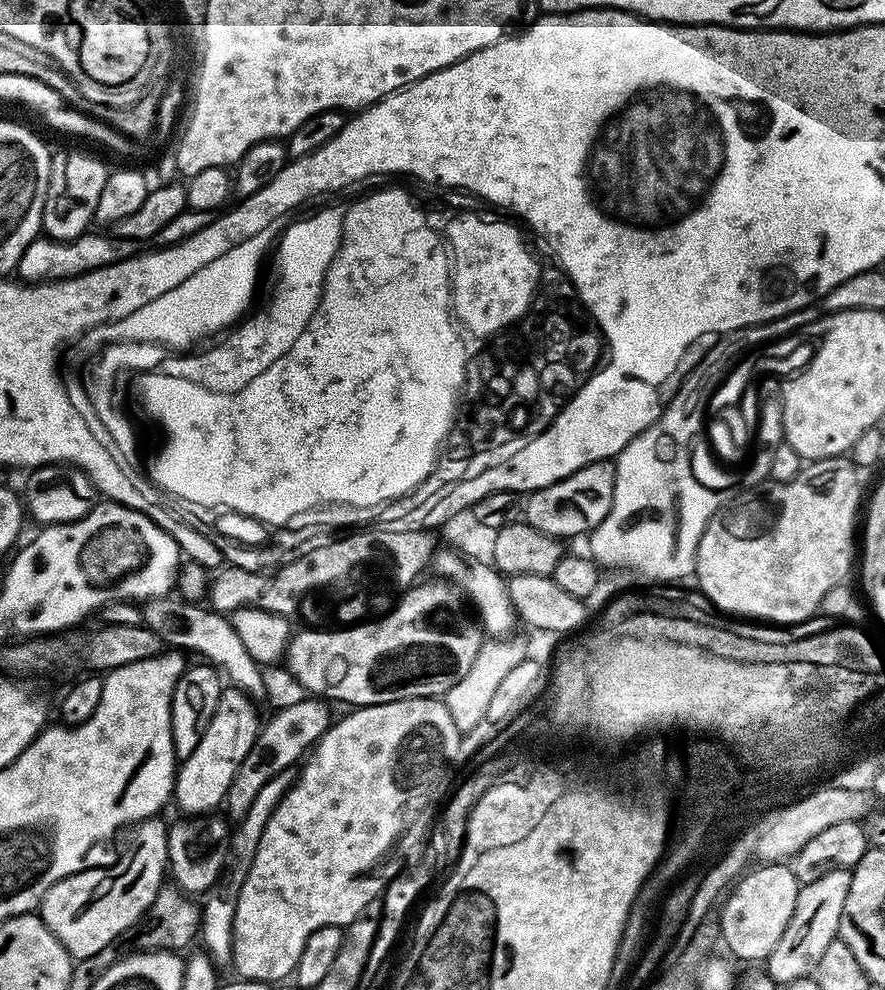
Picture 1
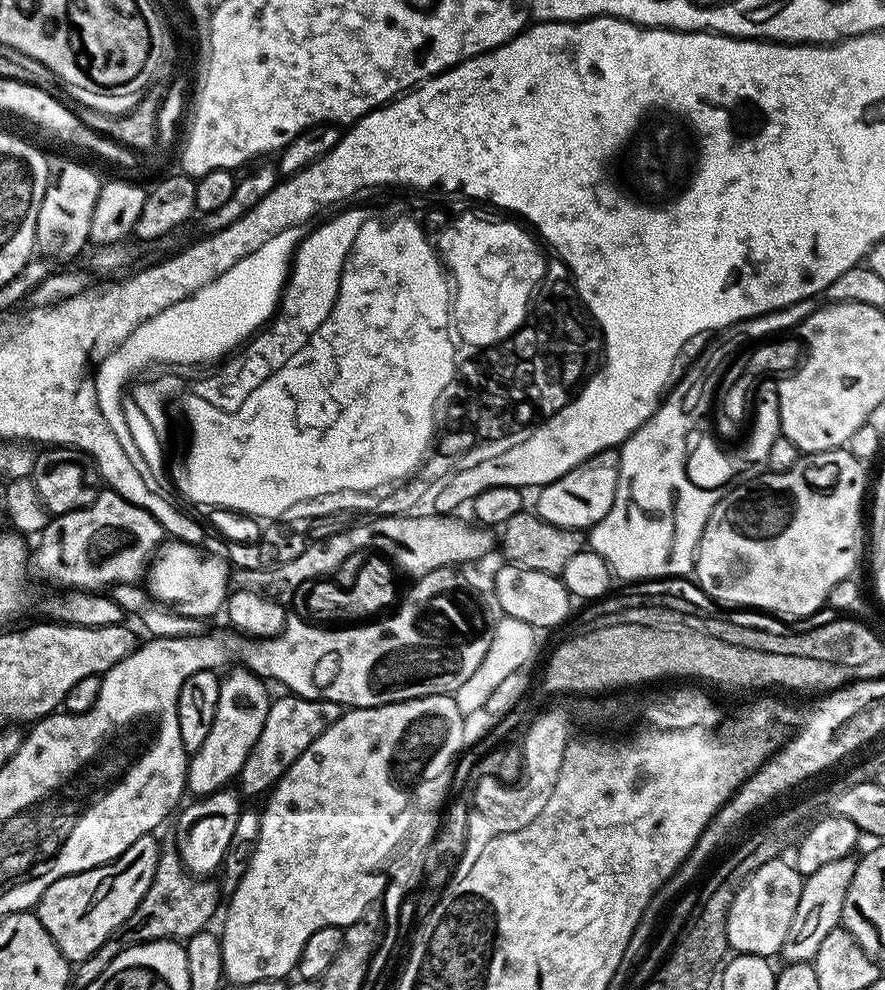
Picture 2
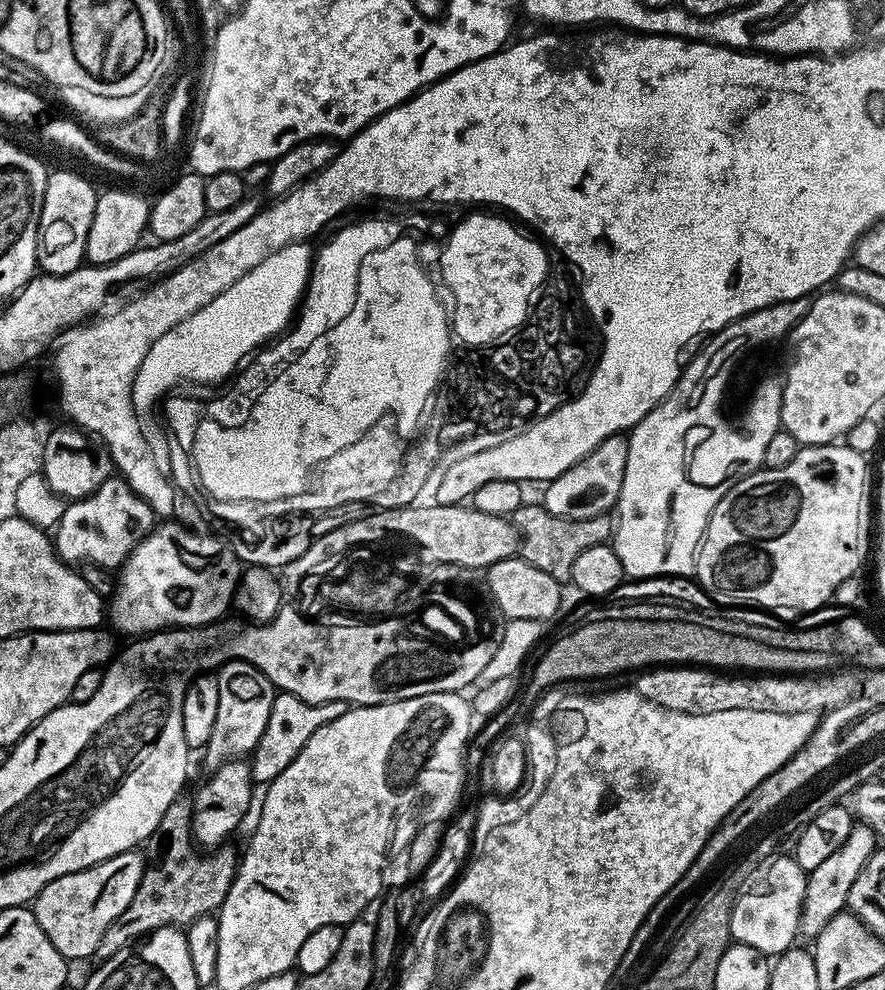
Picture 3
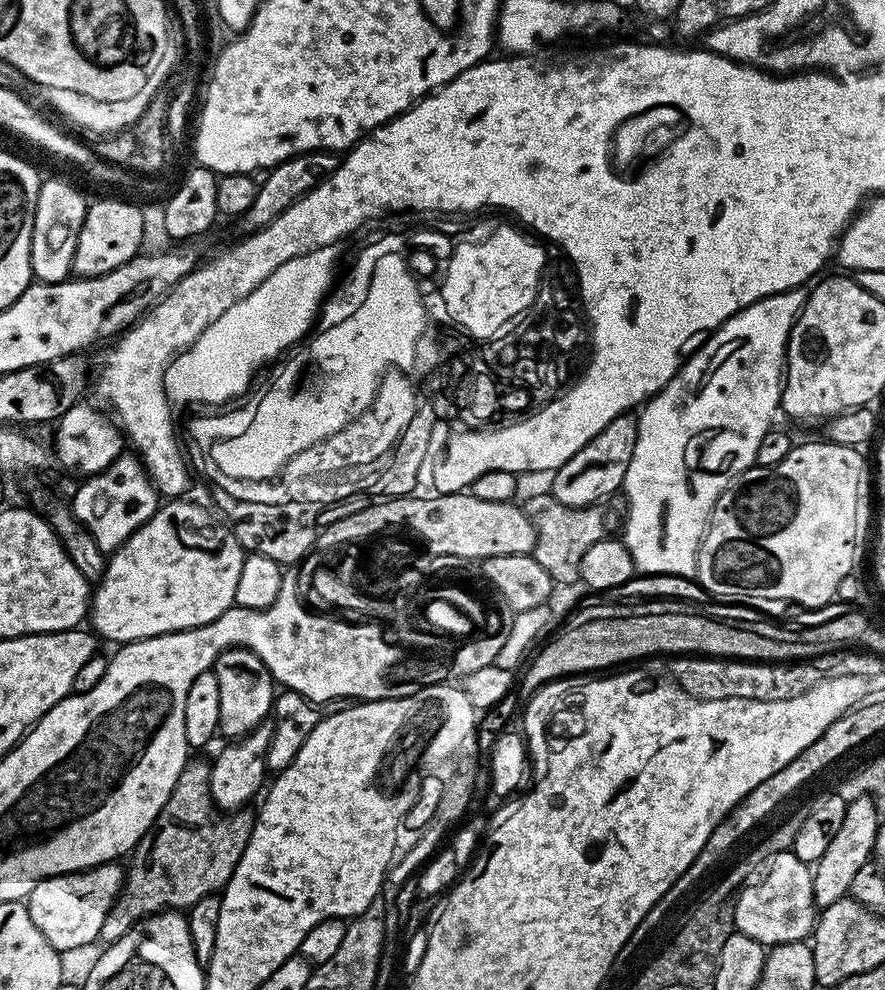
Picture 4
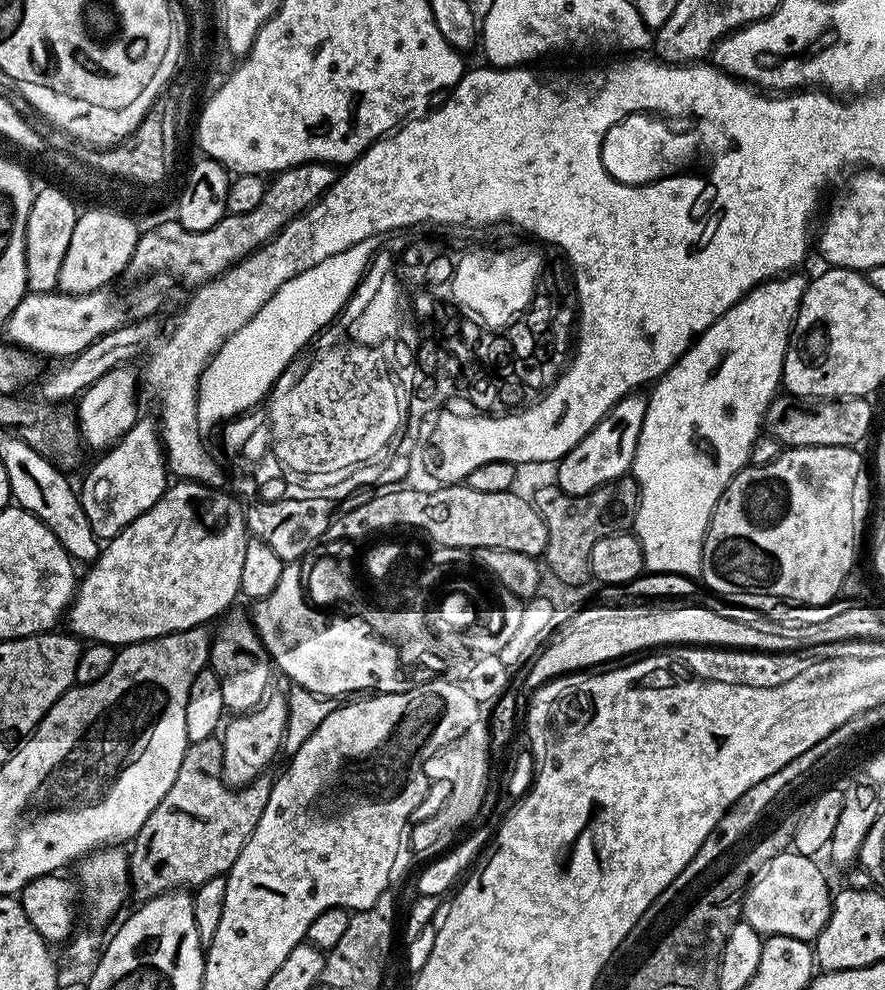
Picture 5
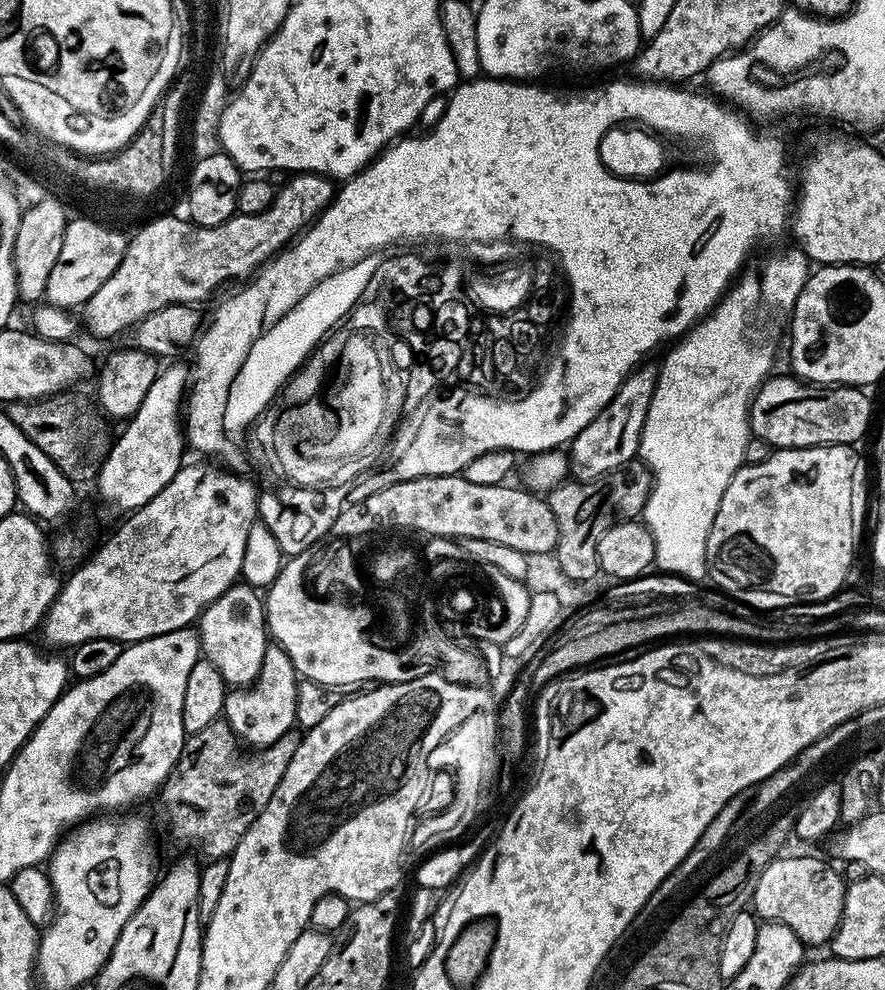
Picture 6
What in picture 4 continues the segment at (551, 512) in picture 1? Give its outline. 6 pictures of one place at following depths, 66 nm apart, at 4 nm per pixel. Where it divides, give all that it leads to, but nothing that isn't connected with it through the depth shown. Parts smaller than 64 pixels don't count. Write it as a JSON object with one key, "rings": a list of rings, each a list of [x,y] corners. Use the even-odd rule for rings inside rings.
{"rings":[[[625,414],[614,418],[606,430],[602,430],[574,458],[557,468],[551,477],[550,494],[558,502],[571,508],[585,508],[591,504],[599,504],[609,496],[617,495],[623,489],[626,470],[630,466],[630,458],[634,454],[634,442],[638,438],[637,417]]]}

